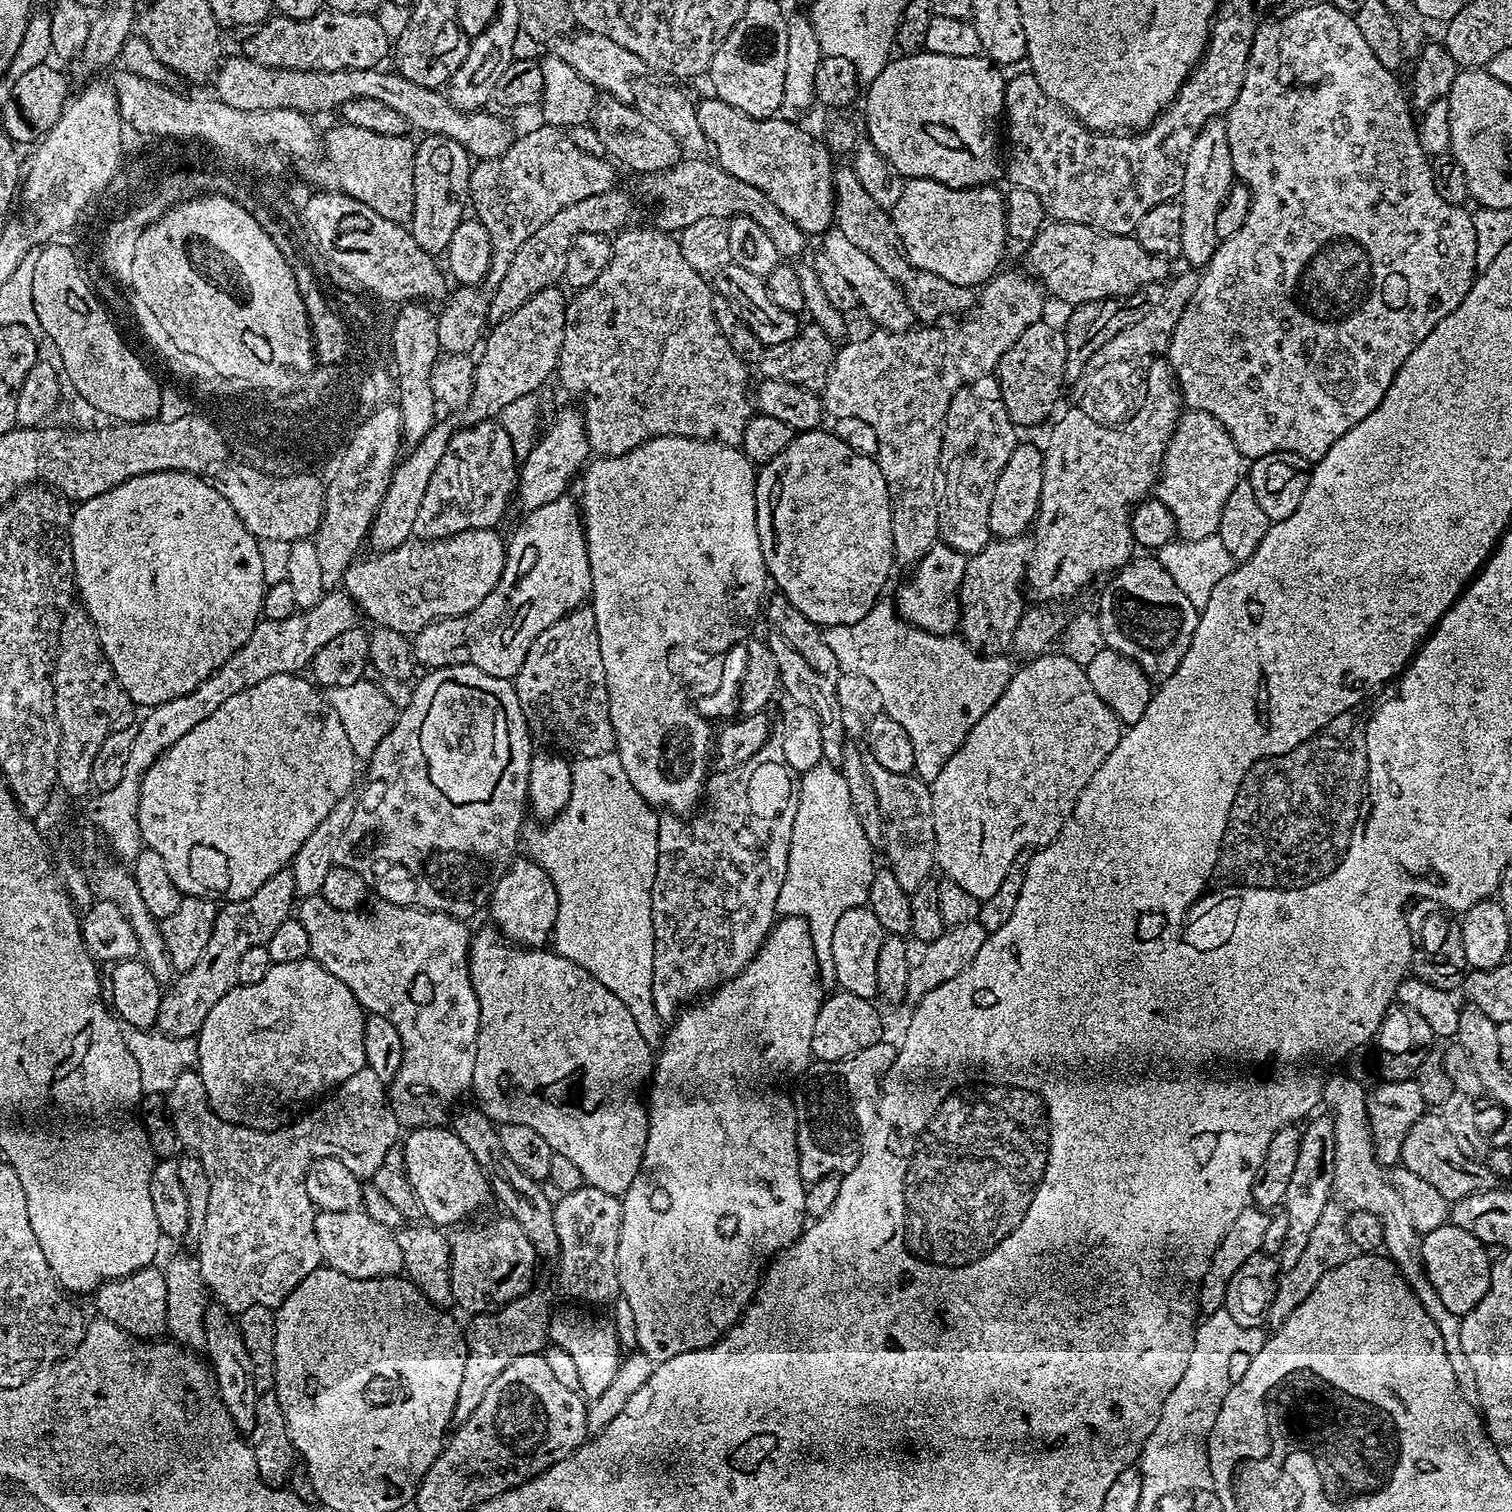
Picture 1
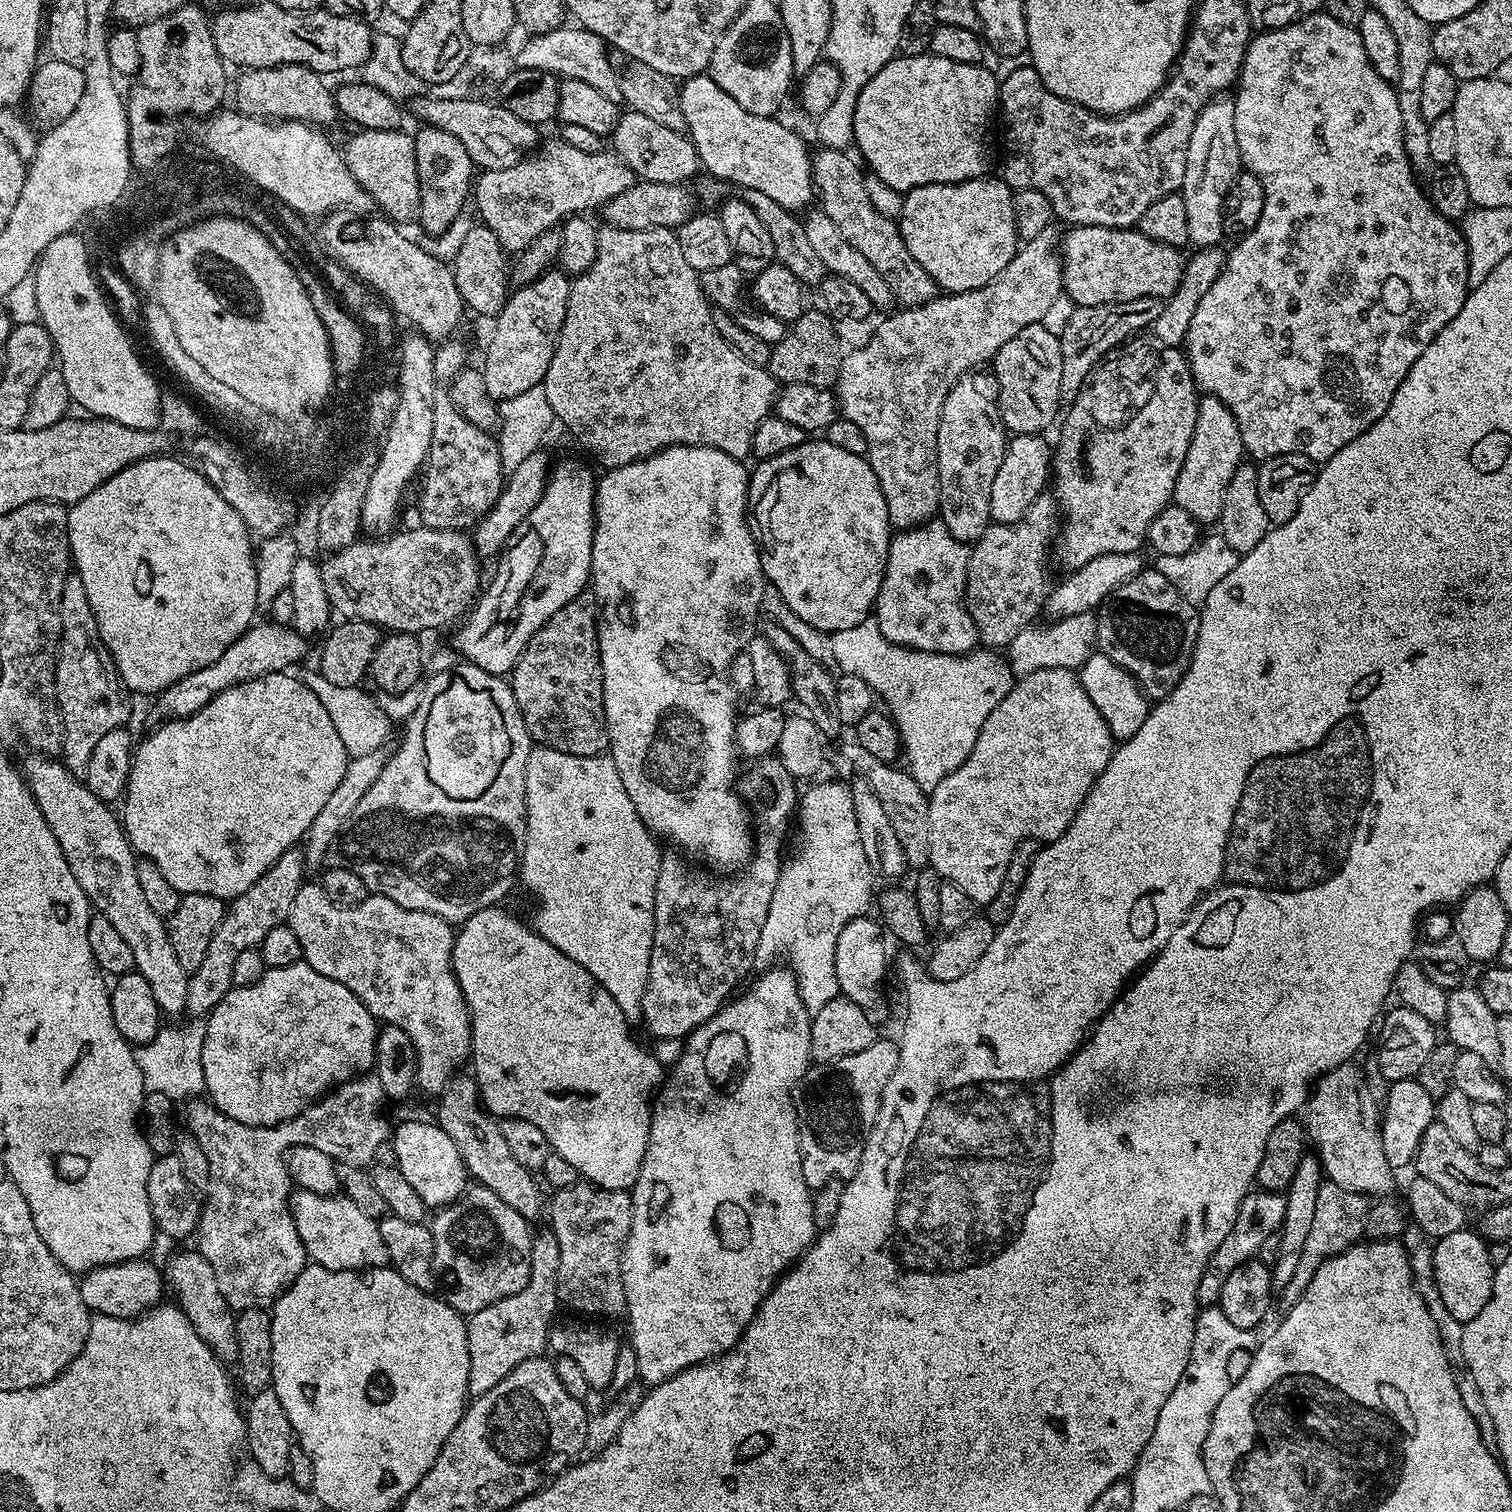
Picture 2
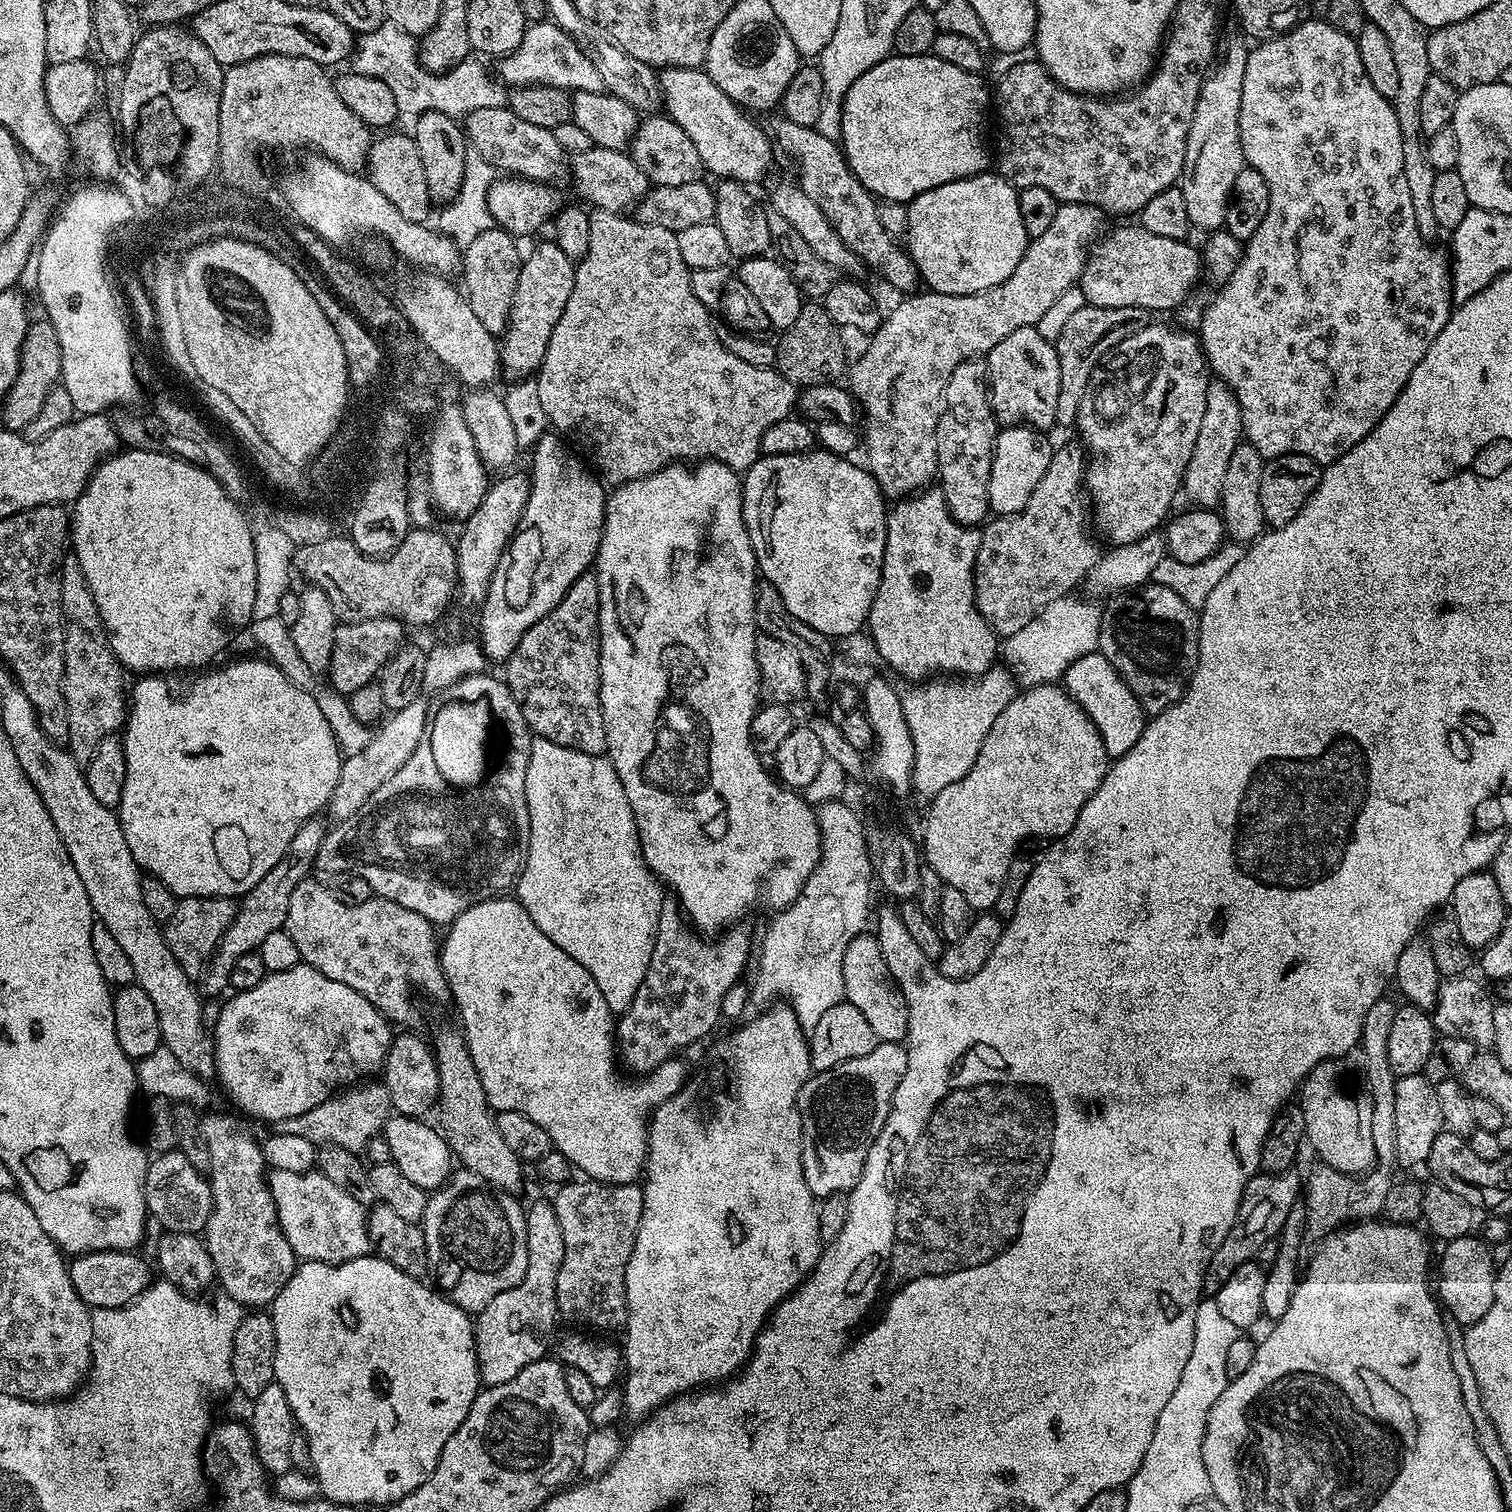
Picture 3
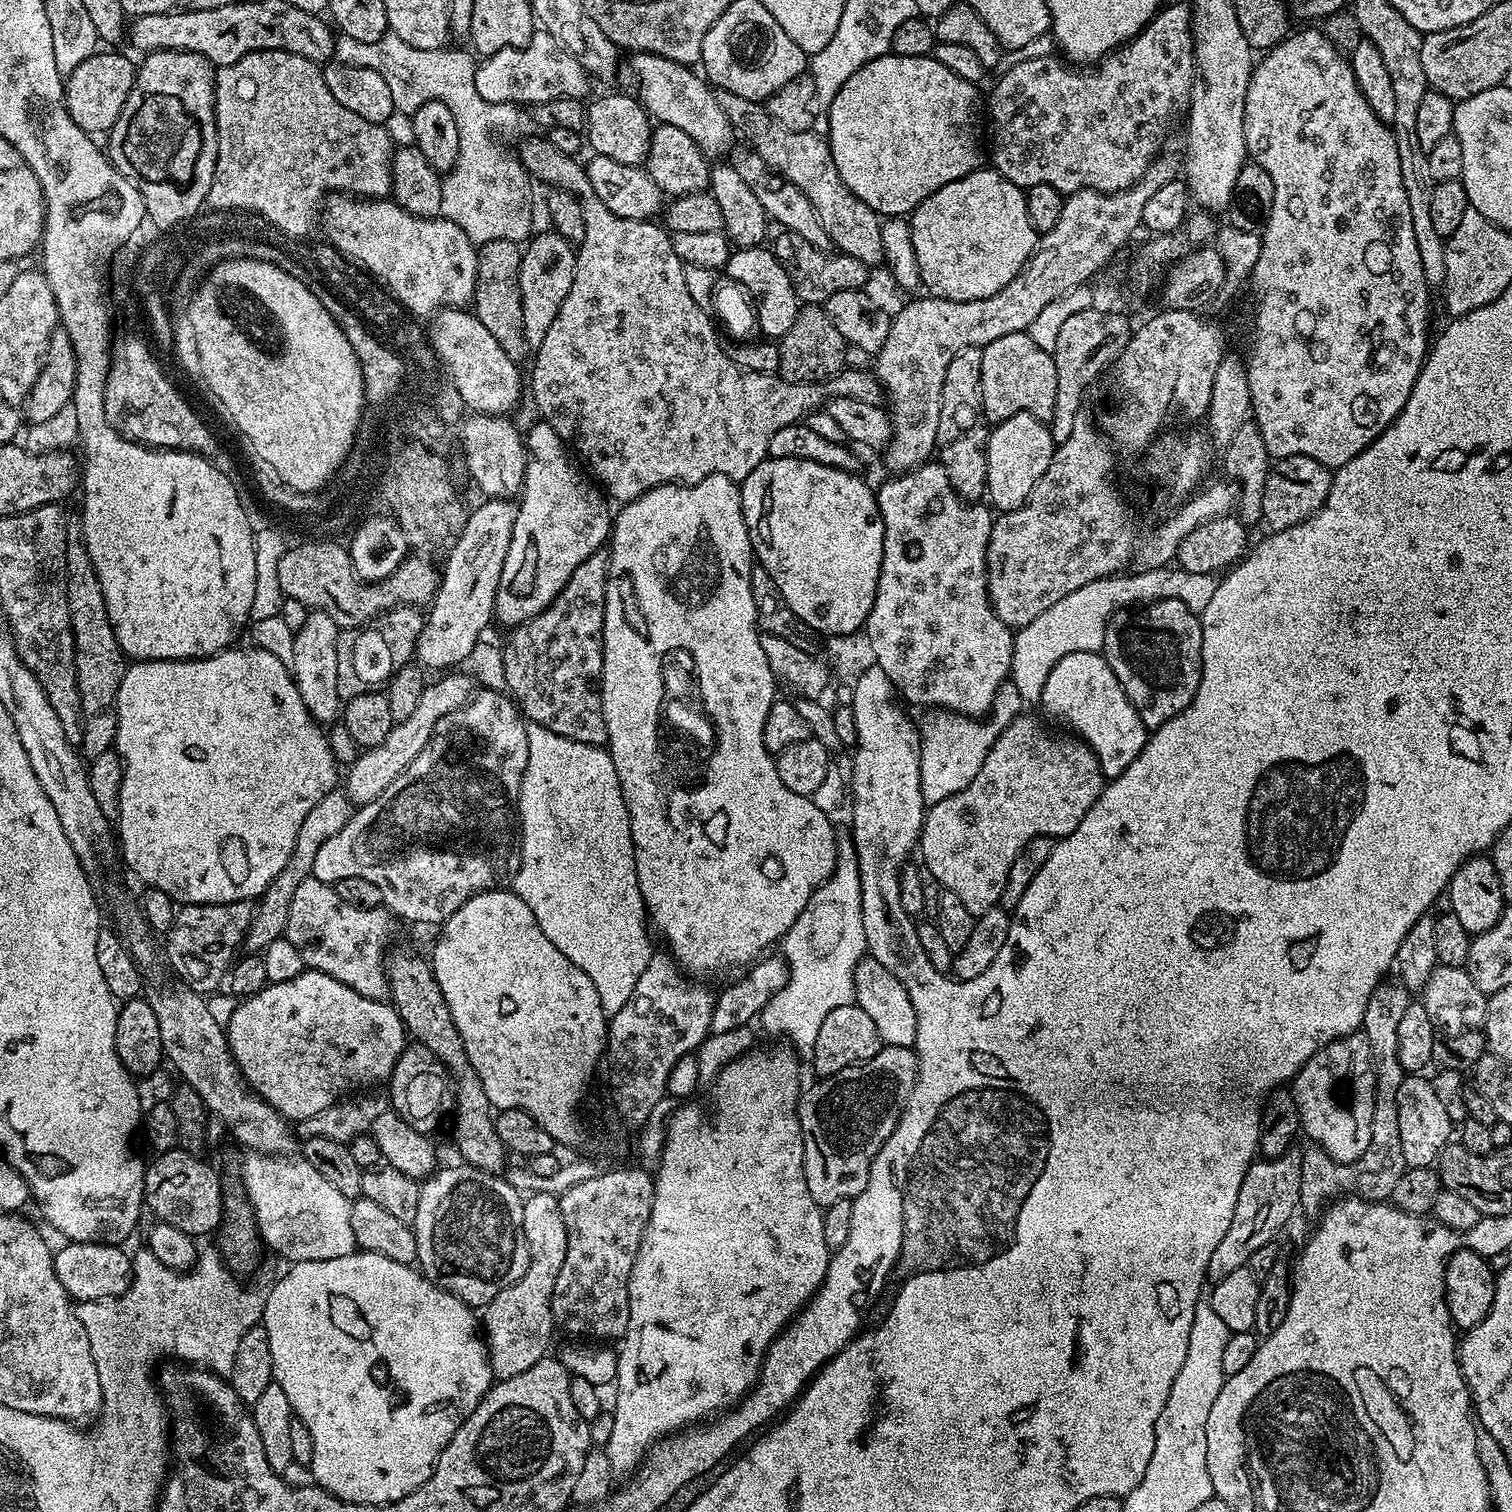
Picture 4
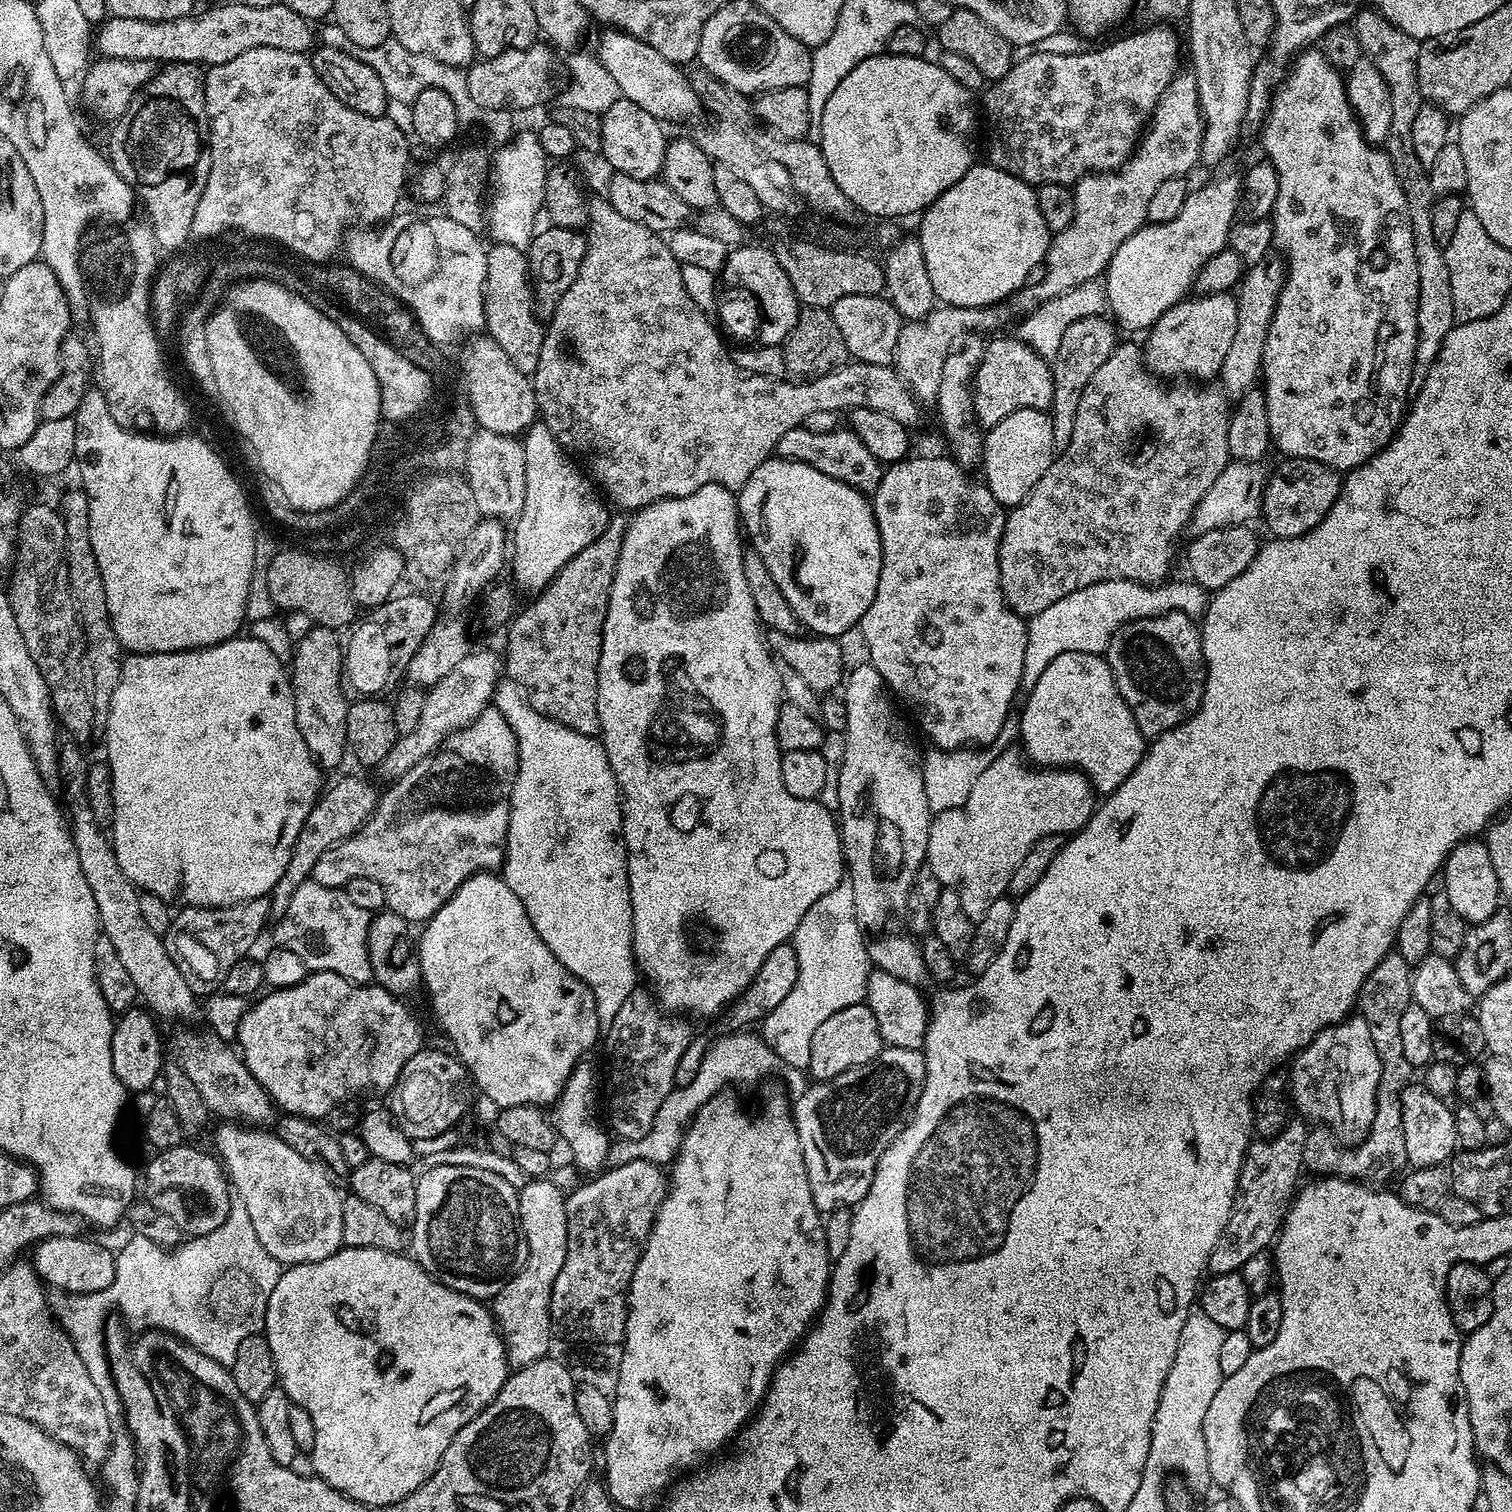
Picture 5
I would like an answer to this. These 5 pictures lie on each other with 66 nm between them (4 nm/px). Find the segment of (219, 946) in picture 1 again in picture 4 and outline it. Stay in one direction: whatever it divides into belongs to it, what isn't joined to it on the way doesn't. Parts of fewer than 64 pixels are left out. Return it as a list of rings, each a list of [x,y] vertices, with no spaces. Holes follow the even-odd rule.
[[[333,790],[324,795],[322,802],[318,802],[318,806],[314,806],[314,810],[310,810],[310,814],[306,814],[302,827],[298,829],[298,838],[294,842],[294,850],[290,854],[286,866],[280,871],[278,878],[274,878],[268,889],[258,897],[252,924],[249,925],[248,933],[244,936],[242,943],[245,953],[263,953],[267,944],[283,937],[286,930],[290,898],[294,898],[294,890],[298,890],[298,882],[302,882],[306,877],[312,875],[314,857],[318,855],[322,842],[326,842],[326,838],[334,838],[334,834],[338,834],[338,830],[342,830],[342,826],[346,826],[346,822],[352,816],[353,811],[354,805],[348,799],[347,792]]]

